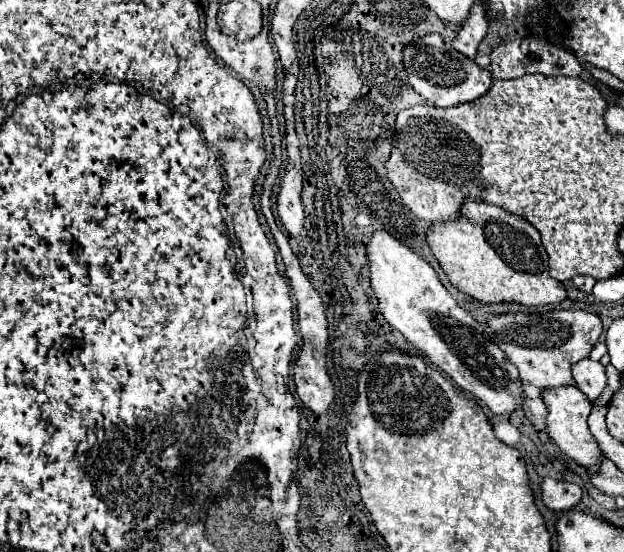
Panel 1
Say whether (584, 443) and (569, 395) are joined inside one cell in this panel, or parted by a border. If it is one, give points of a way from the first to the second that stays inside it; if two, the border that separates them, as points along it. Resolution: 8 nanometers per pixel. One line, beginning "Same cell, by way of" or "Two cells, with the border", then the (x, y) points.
Same cell, by way of (569, 437), (561, 410)

